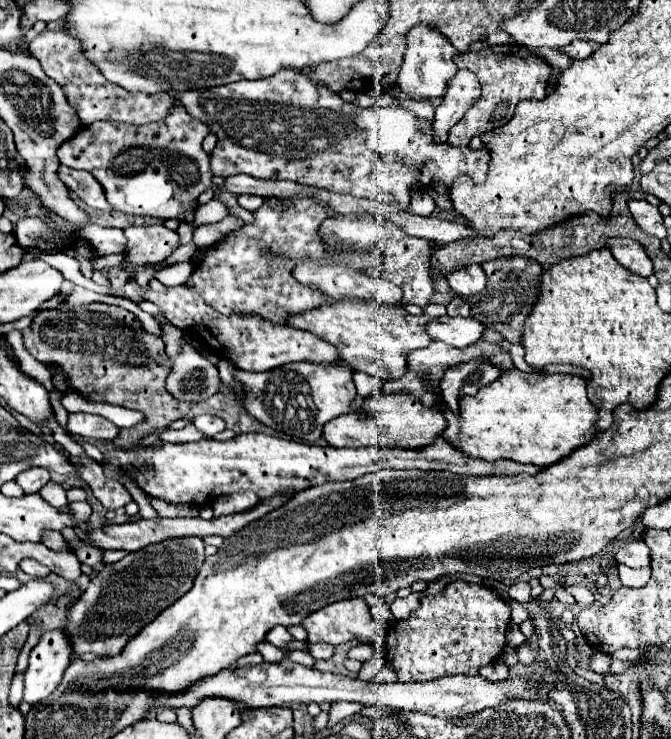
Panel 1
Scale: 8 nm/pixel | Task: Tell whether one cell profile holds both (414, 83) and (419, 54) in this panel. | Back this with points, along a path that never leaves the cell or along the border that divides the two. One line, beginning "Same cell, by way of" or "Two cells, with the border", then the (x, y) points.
Same cell, by way of (412, 60)

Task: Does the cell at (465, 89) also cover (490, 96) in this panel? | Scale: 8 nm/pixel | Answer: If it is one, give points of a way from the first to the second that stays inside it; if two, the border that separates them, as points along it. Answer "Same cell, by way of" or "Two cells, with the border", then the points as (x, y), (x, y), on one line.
Two cells, with the border (446, 143), (451, 128), (479, 100), (481, 95), (481, 85), (476, 76), (468, 70), (460, 69)

